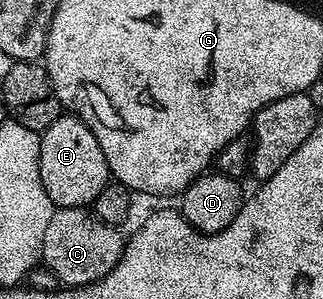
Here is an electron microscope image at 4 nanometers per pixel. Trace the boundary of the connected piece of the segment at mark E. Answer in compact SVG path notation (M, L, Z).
M68 112L62 113L41 134L39 176L54 207L62 210L92 207L95 196L99 196L111 181L109 165L103 156L103 148L99 148L99 140L95 140L95 132Z

